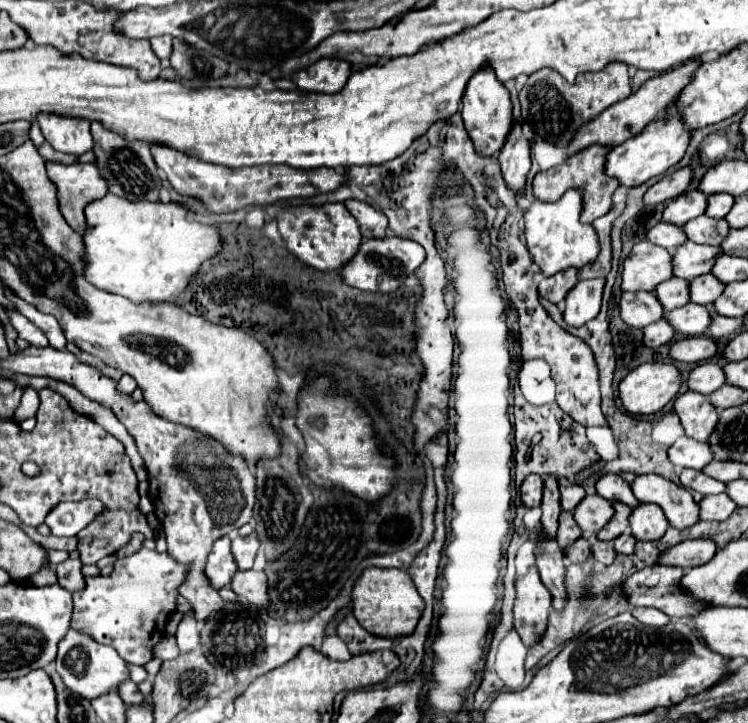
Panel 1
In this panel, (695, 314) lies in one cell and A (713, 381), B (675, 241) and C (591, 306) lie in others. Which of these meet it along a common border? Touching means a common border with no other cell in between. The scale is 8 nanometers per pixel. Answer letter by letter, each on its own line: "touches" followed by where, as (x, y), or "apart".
A: apart
B: apart
C: apart

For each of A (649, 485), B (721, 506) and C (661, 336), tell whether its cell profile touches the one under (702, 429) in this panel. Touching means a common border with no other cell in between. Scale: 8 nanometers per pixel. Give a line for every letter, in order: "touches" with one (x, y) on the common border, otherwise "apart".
A: apart
B: apart
C: apart

